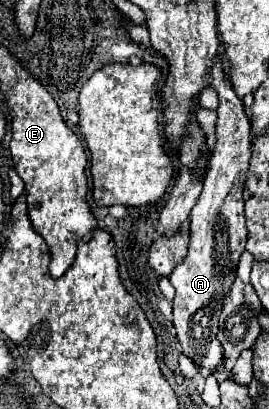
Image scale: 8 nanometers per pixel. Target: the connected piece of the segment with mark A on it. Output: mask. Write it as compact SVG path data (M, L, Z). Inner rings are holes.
M221 55L213 67L213 89L219 93L215 127L217 145L211 155L211 167L203 183L201 197L189 213L189 253L169 277L171 285L175 287L173 327L177 329L181 351L203 373L217 373L223 361L223 349L217 341L217 319L221 313L221 297L229 291L233 277L237 277L237 263L245 251L247 227L243 213L243 181L251 157L251 127L243 109L243 101L233 93L233 89L229 89L229 81L225 81Z

